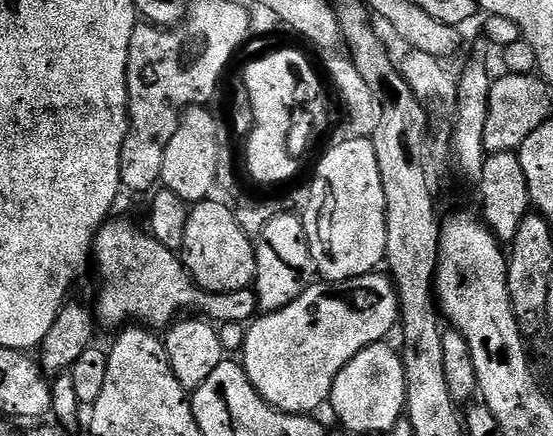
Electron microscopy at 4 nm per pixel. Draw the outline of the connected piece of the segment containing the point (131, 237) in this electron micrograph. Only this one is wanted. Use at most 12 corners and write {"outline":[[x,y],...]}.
{"outline":[[113,217],[92,254],[95,315],[165,329],[248,324],[257,293],[202,291],[182,256]]}

